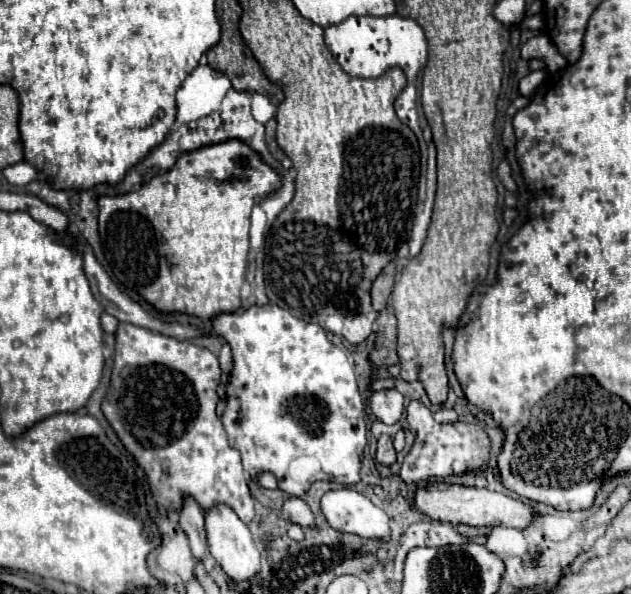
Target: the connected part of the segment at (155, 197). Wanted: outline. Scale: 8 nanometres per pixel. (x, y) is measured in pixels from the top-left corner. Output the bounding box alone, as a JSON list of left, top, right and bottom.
[99,141,281,319]

